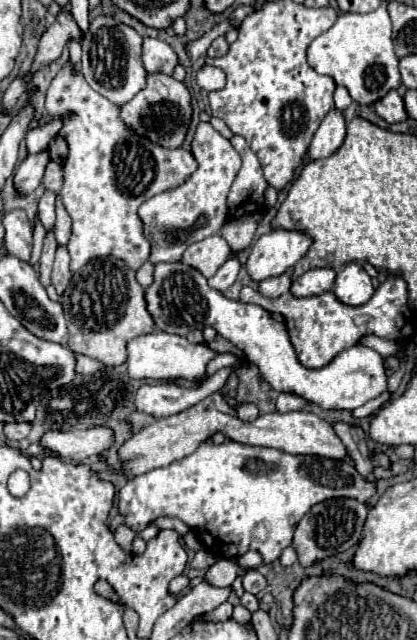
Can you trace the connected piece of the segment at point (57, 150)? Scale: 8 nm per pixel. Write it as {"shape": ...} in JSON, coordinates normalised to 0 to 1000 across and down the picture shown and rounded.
{"shape":[[[134,213],[134,216],[120,222],[120,247],[134,250],[134,253],[149,253],[153,244],[158,244],[158,222],[153,222],[144,213]]]}

